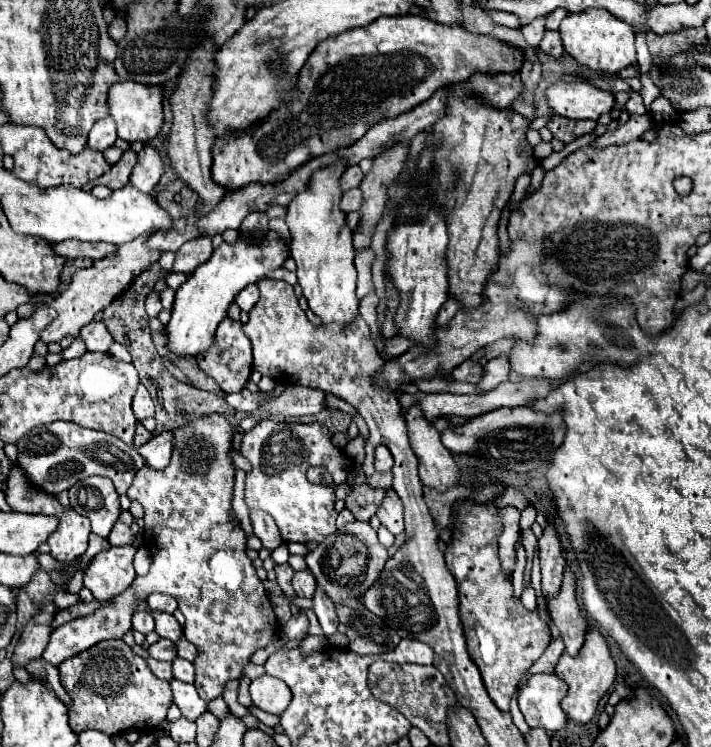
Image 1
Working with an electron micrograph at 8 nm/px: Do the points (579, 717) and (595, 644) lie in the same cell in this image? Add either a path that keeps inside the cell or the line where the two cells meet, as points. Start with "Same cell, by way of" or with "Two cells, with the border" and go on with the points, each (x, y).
Same cell, by way of (578, 715)

